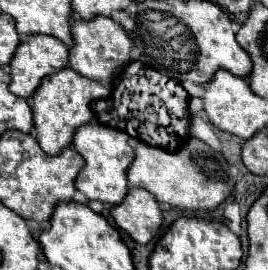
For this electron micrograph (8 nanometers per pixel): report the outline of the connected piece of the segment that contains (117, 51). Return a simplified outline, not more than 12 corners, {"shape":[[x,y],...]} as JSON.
{"shape":[[72,18],[68,66],[108,82],[132,42],[112,18]]}

